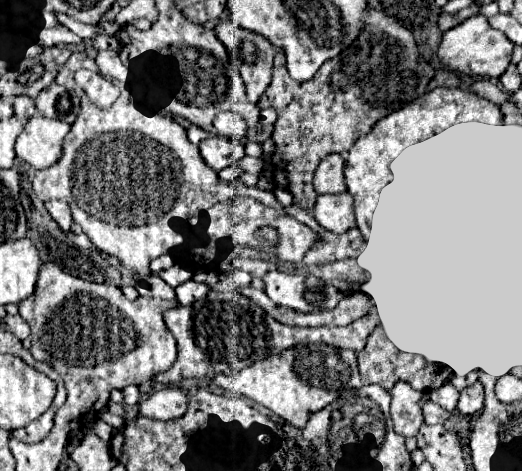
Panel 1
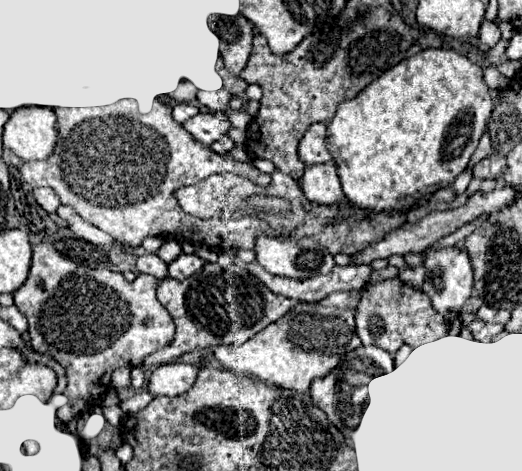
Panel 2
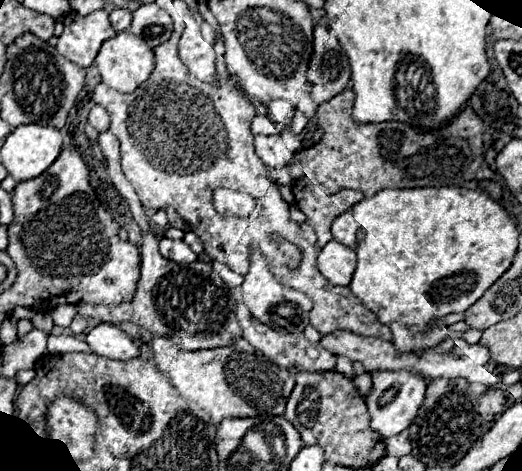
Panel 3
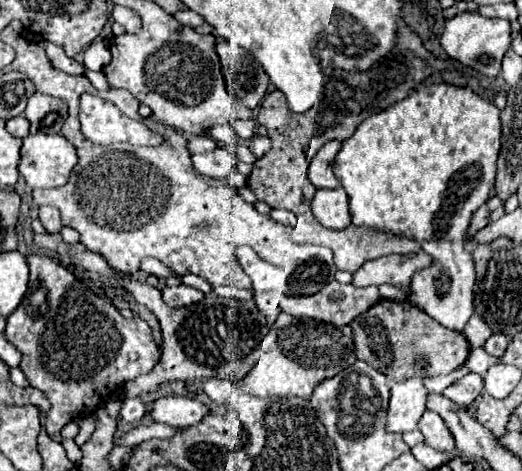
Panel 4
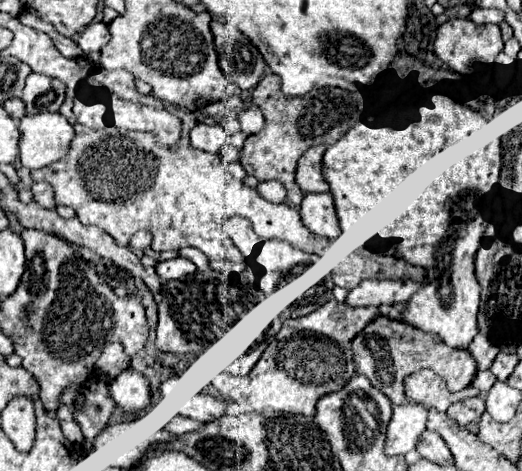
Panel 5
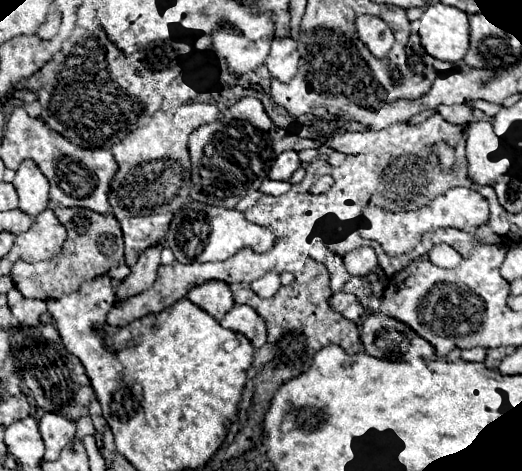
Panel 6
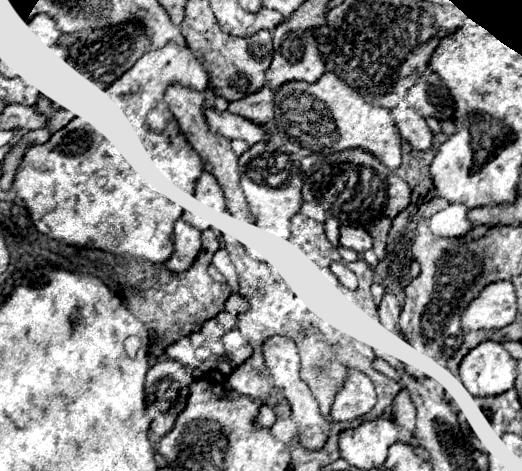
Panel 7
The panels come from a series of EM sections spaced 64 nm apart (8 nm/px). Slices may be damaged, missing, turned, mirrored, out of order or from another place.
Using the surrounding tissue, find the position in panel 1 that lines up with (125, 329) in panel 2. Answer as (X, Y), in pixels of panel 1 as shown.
(125, 347)

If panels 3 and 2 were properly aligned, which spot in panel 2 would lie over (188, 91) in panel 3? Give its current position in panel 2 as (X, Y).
(102, 124)

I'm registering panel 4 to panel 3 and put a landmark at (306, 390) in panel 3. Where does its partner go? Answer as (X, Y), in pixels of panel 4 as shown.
(369, 331)

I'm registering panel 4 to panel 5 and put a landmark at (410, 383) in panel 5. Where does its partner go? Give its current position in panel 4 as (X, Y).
(407, 363)

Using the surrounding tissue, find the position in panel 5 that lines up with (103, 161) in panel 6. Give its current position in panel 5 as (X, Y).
(327, 407)

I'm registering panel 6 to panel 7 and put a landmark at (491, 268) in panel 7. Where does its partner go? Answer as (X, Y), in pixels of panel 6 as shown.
(336, 32)

